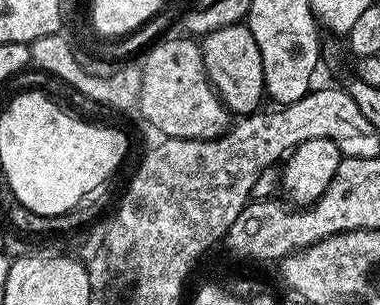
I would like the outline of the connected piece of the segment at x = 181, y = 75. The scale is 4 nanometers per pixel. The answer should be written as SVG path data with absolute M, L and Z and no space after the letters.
M184 37L156 41L146 53L137 112L166 139L215 140L230 127L231 114L207 78L202 45Z

